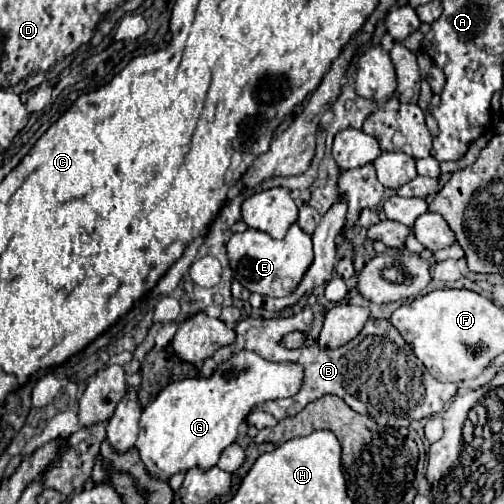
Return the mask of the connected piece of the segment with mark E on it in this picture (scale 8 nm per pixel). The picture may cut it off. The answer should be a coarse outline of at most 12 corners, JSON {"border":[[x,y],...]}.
{"border":[[248,228],[228,242],[234,278],[288,296],[312,264],[312,238]]}

